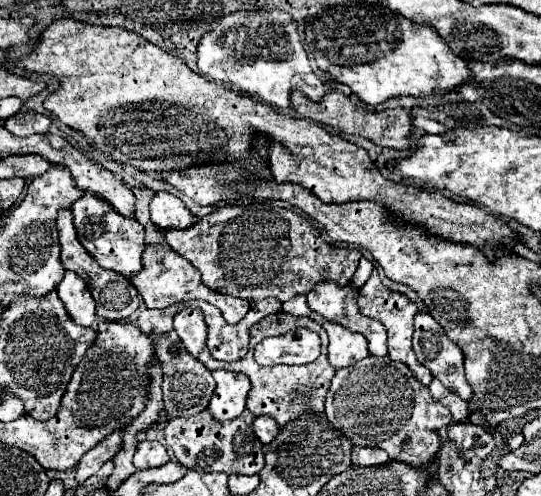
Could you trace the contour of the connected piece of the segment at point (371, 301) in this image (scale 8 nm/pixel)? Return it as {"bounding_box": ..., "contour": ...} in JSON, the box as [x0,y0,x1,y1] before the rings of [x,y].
{"bounding_box":[358,269,432,385],"contour":[[[374,269],[370,279],[364,283],[364,287],[360,289],[360,295],[358,295],[358,307],[360,307],[360,313],[366,315],[366,317],[372,317],[372,319],[378,319],[386,331],[388,331],[388,357],[392,361],[404,361],[414,373],[416,377],[424,383],[424,385],[430,385],[432,383],[432,373],[422,365],[418,363],[414,351],[412,351],[412,333],[414,333],[414,325],[412,325],[412,319],[416,315],[416,303],[410,301],[406,295],[402,293],[396,293],[396,291],[390,291],[382,285],[382,281],[378,279],[378,271]]]}

